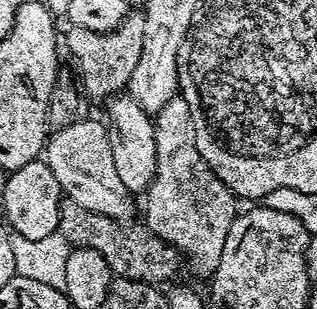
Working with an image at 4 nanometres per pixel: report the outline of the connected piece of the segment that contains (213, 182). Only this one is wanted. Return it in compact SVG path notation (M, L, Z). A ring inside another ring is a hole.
M183 95L175 96L165 103L165 107L154 118L155 142L157 143L157 167L155 177L151 180L151 187L145 194L147 200L146 228L157 234L166 245L178 249L180 254L191 264L191 269L199 277L210 278L214 274L217 263L221 259L221 251L225 247L225 239L229 235L229 227L237 216L237 198L228 189L213 170L205 163L201 151L195 142L197 122L191 118L191 105Z

